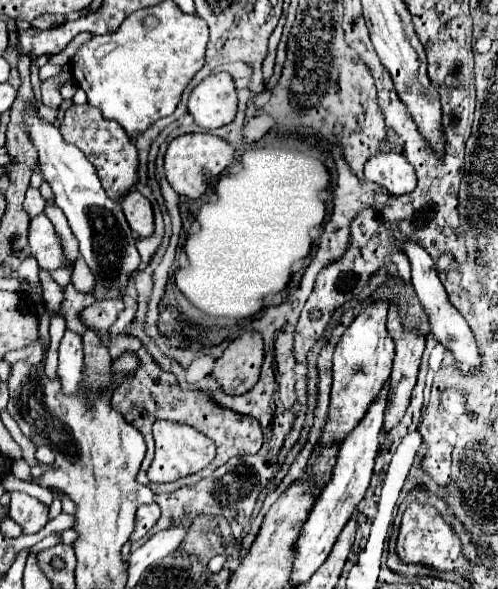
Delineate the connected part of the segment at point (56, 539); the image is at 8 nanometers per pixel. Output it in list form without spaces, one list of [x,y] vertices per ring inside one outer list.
[[[51,534],[48,537],[44,538],[40,542],[38,542],[36,545],[32,546],[29,549],[29,553],[38,553],[41,550],[53,547],[60,543],[60,536],[59,534]]]

